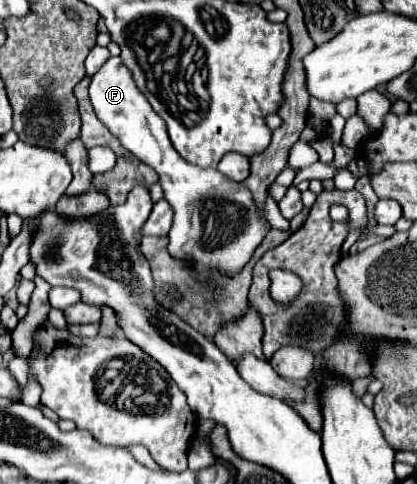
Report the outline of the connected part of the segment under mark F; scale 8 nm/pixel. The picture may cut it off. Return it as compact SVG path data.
M110 58L94 74L92 84L90 84L90 100L94 104L96 116L106 124L106 128L110 128L110 132L114 136L118 136L122 146L128 152L132 152L140 162L154 168L156 174L160 176L160 186L164 190L164 198L174 208L174 224L170 230L170 246L168 246L172 256L176 256L180 260L188 260L188 264L192 264L192 268L196 268L196 278L206 284L210 282L208 270L220 272L220 276L228 276L228 278L236 276L244 268L244 264L250 260L250 256L254 254L254 250L258 248L258 244L262 242L266 232L270 230L270 224L266 222L266 218L258 214L248 188L244 188L244 184L240 184L240 182L232 182L232 180L224 178L216 168L200 168L200 166L188 164L174 150L174 146L170 144L164 120L152 110L148 100L144 98L144 94L136 88L132 74L128 72L128 68L124 66L124 62L120 58Z

